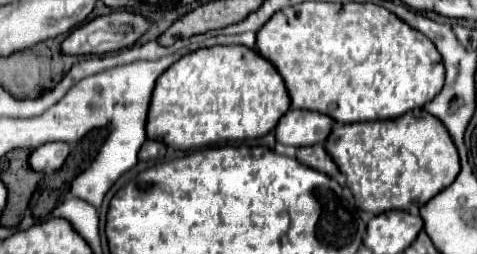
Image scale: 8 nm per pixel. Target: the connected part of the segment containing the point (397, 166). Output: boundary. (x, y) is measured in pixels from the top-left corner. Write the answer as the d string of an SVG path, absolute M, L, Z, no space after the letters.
M412 109L388 121L340 123L332 129L326 149L346 175L356 207L372 215L424 205L452 185L460 173L460 157L452 137L442 121L426 109Z

